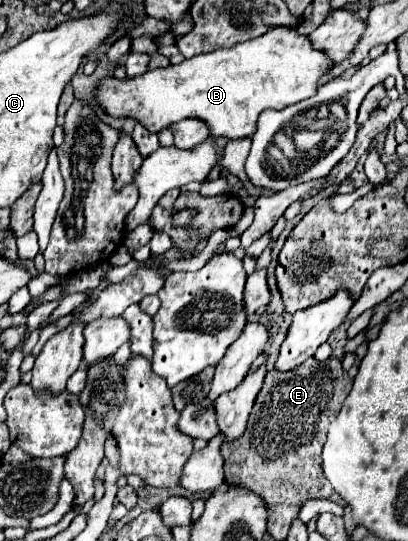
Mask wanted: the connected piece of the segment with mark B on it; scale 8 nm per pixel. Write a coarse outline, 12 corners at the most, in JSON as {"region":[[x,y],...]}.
{"region":[[294,27],[104,79],[114,117],[252,137],[334,61]]}

